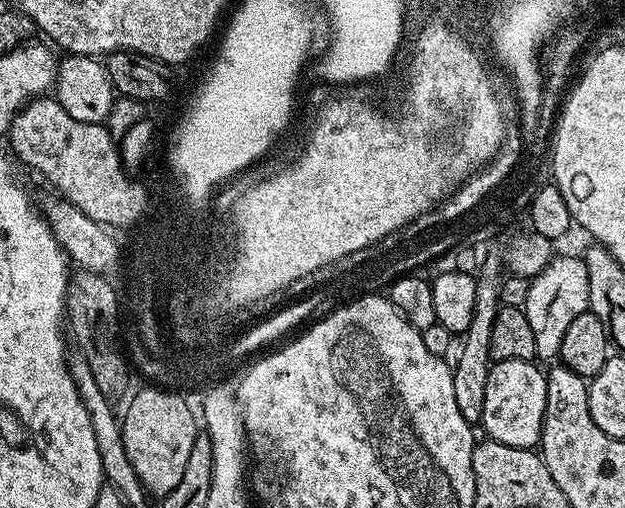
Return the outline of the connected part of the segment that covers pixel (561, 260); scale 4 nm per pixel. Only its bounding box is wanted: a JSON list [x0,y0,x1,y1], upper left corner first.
[524,255,589,361]

